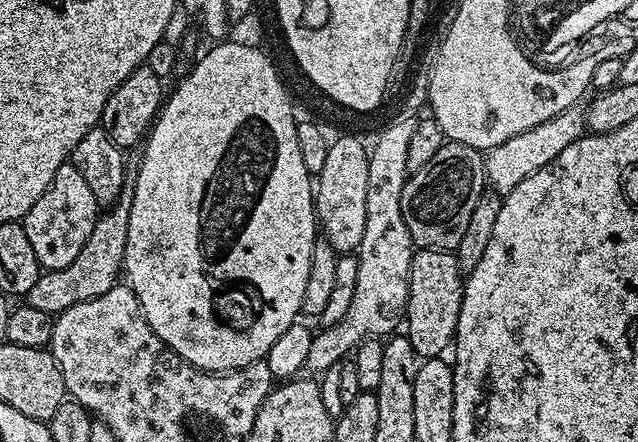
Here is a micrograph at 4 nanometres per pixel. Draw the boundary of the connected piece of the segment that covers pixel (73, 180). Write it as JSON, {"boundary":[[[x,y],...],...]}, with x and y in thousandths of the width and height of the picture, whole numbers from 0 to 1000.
{"boundary":[[[108,364],[96,373],[91,391],[85,391],[85,410],[78,410],[72,437],[66,437],[66,446],[47,464],[34,502],[41,538],[53,561],[53,581],[60,581],[64,606],[77,615],[103,609],[103,600],[110,600],[110,590],[129,572],[152,493],[147,434],[135,421],[129,391],[122,391],[122,382]]]}

